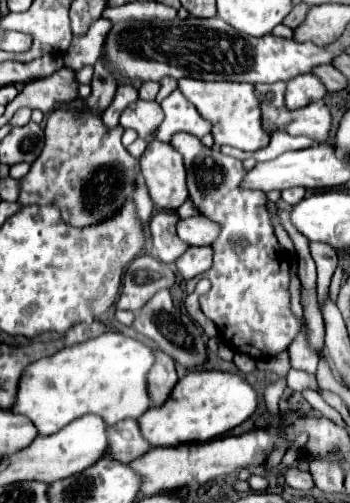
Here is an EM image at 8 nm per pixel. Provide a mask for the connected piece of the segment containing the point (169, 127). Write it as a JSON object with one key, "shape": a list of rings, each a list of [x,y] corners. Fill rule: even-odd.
{"shape":[[[175,90],[171,92],[163,102],[161,102],[161,108],[163,108],[163,122],[157,126],[157,130],[149,136],[149,140],[161,140],[161,142],[171,142],[173,134],[177,132],[187,132],[187,134],[193,134],[197,138],[203,138],[205,134],[209,134],[211,130],[211,124],[205,122],[197,110],[185,100],[185,96]]]}

